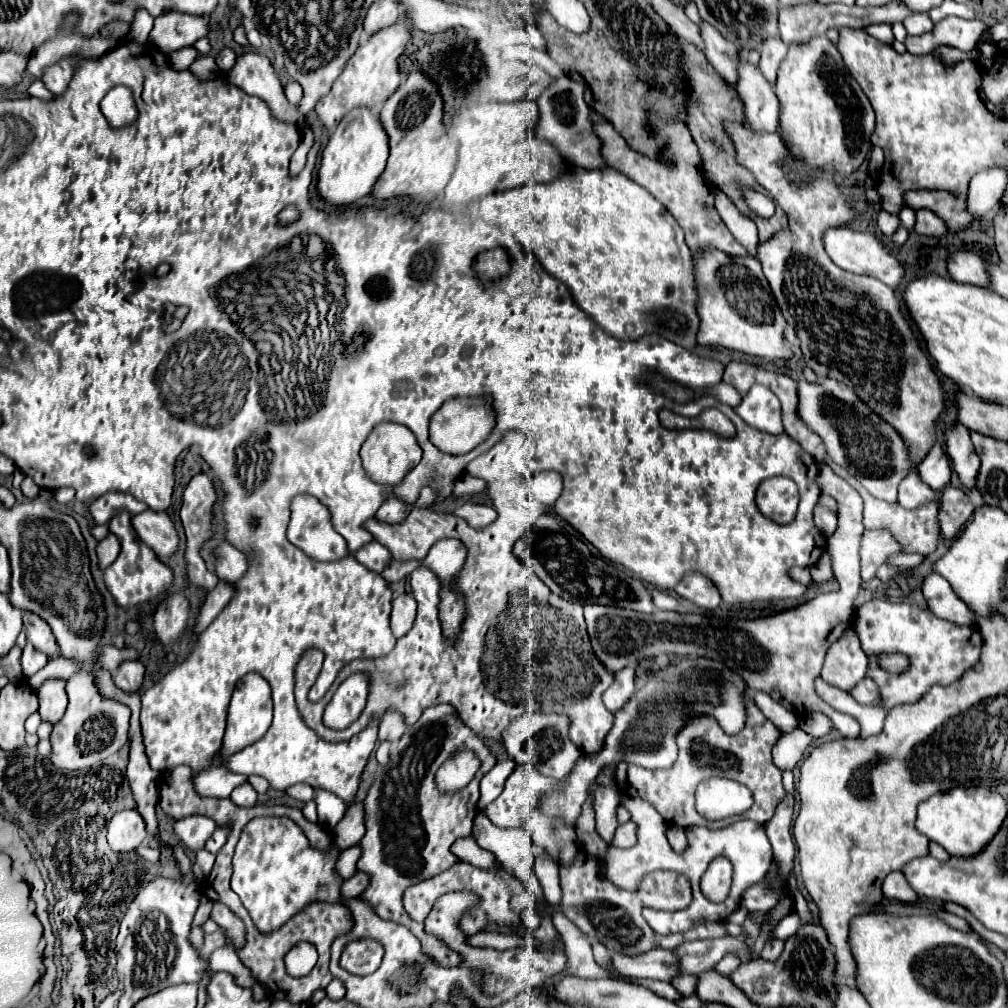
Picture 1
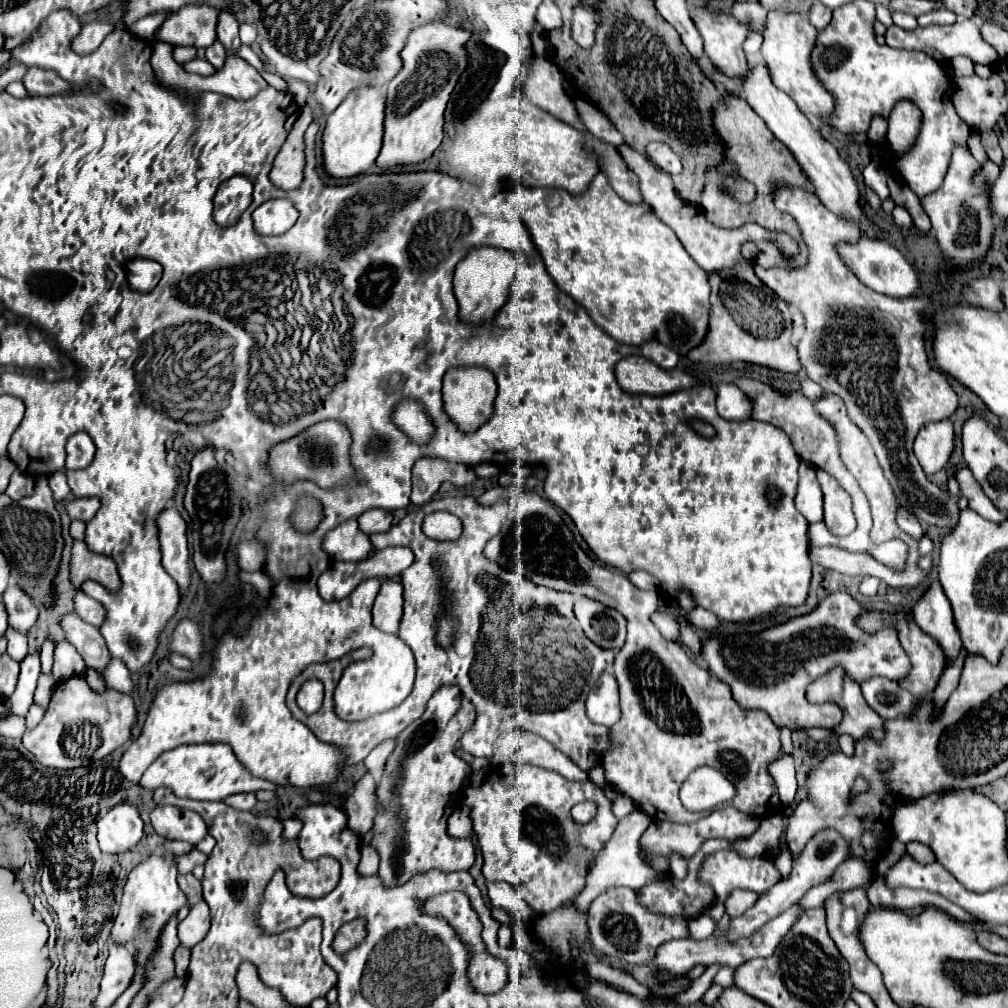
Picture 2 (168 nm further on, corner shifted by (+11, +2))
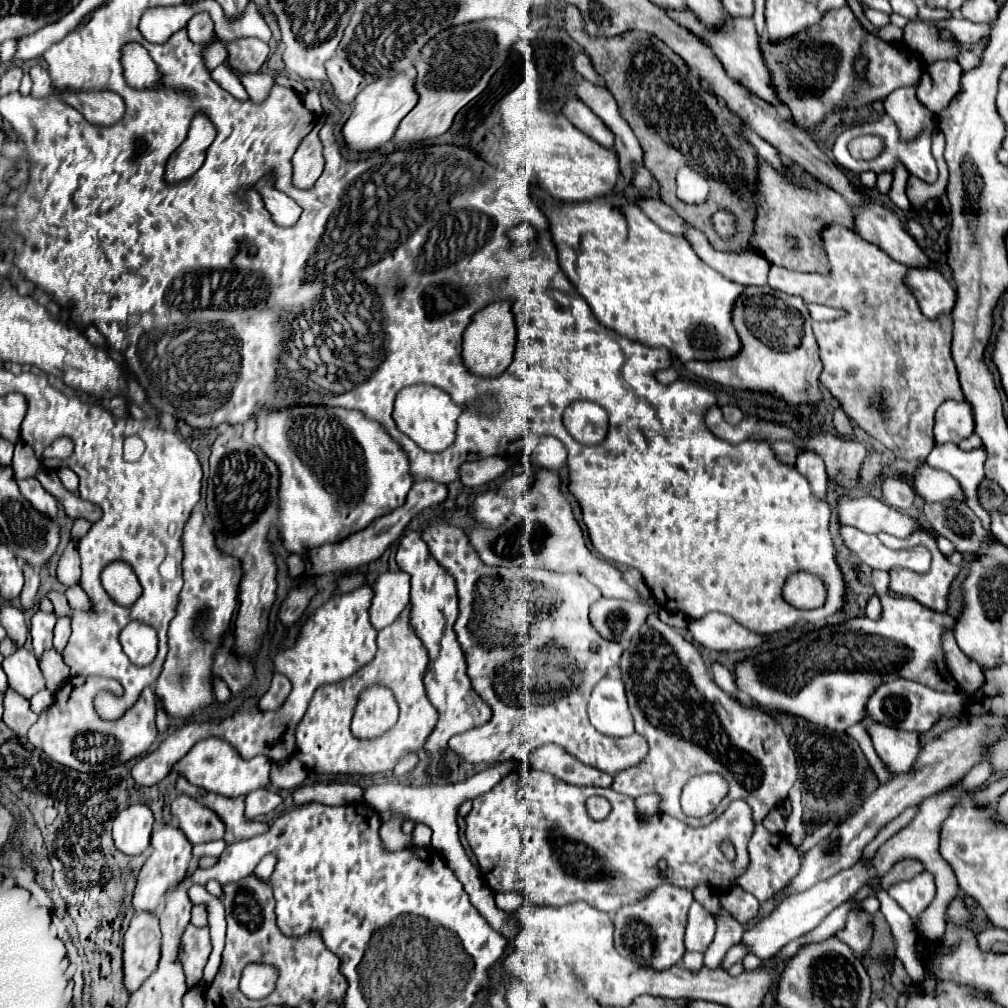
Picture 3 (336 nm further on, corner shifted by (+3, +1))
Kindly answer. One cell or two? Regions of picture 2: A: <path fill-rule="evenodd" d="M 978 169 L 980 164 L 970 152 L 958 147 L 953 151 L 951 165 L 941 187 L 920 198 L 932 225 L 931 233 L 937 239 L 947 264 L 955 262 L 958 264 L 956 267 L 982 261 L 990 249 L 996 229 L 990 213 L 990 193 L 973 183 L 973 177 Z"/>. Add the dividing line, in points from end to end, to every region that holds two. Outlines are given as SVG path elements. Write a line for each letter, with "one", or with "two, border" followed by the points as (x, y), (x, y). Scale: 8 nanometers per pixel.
A: one

